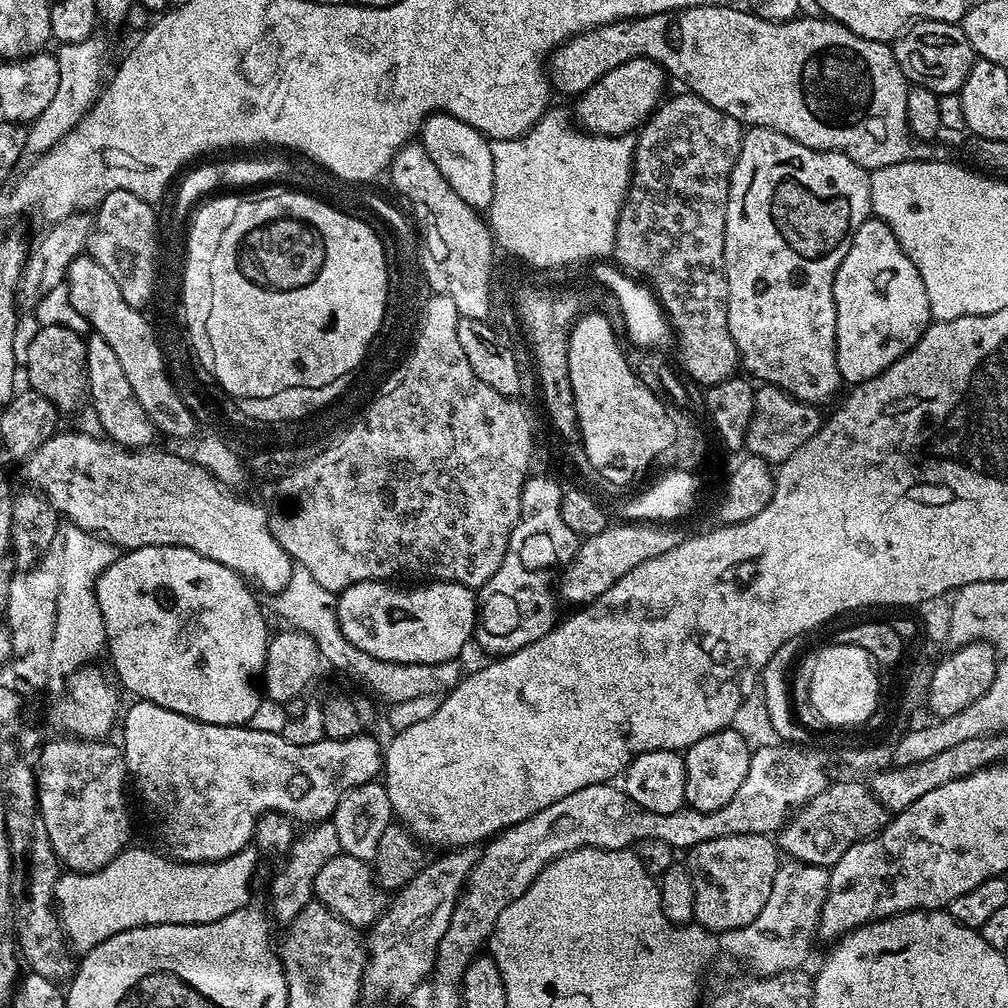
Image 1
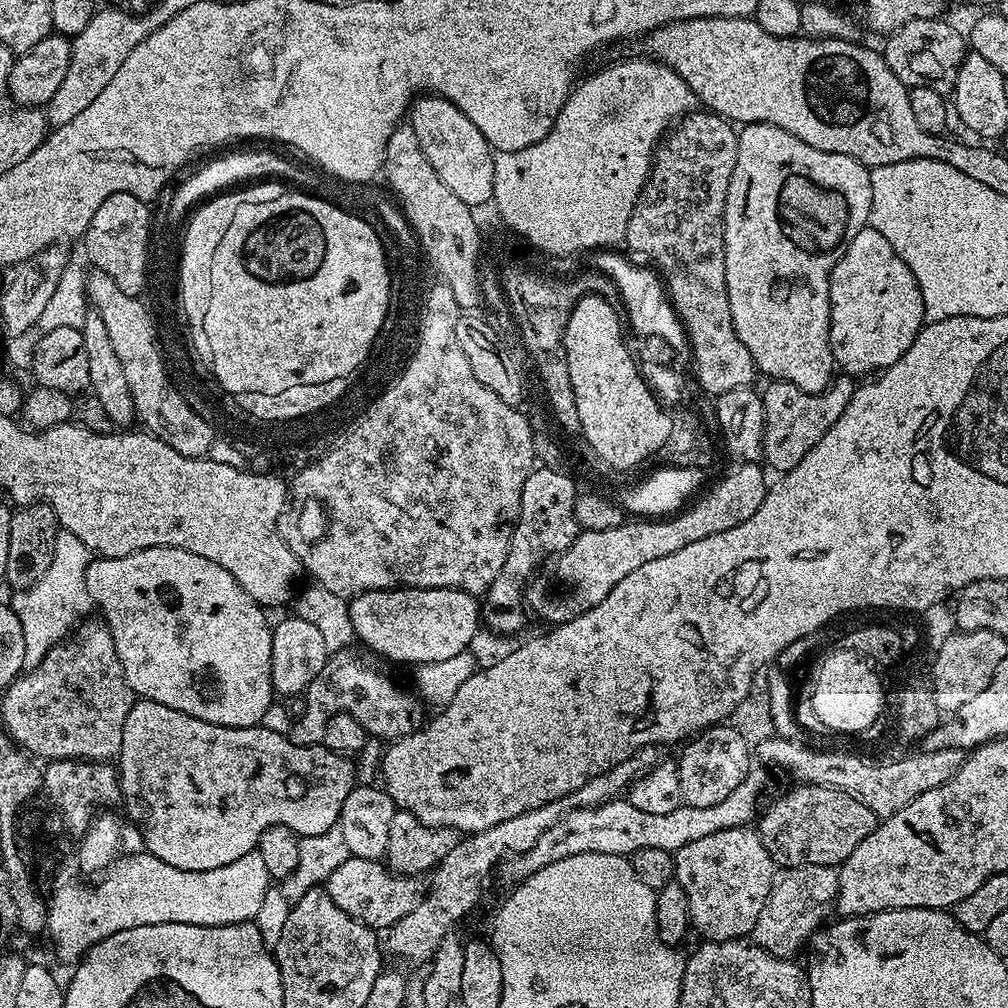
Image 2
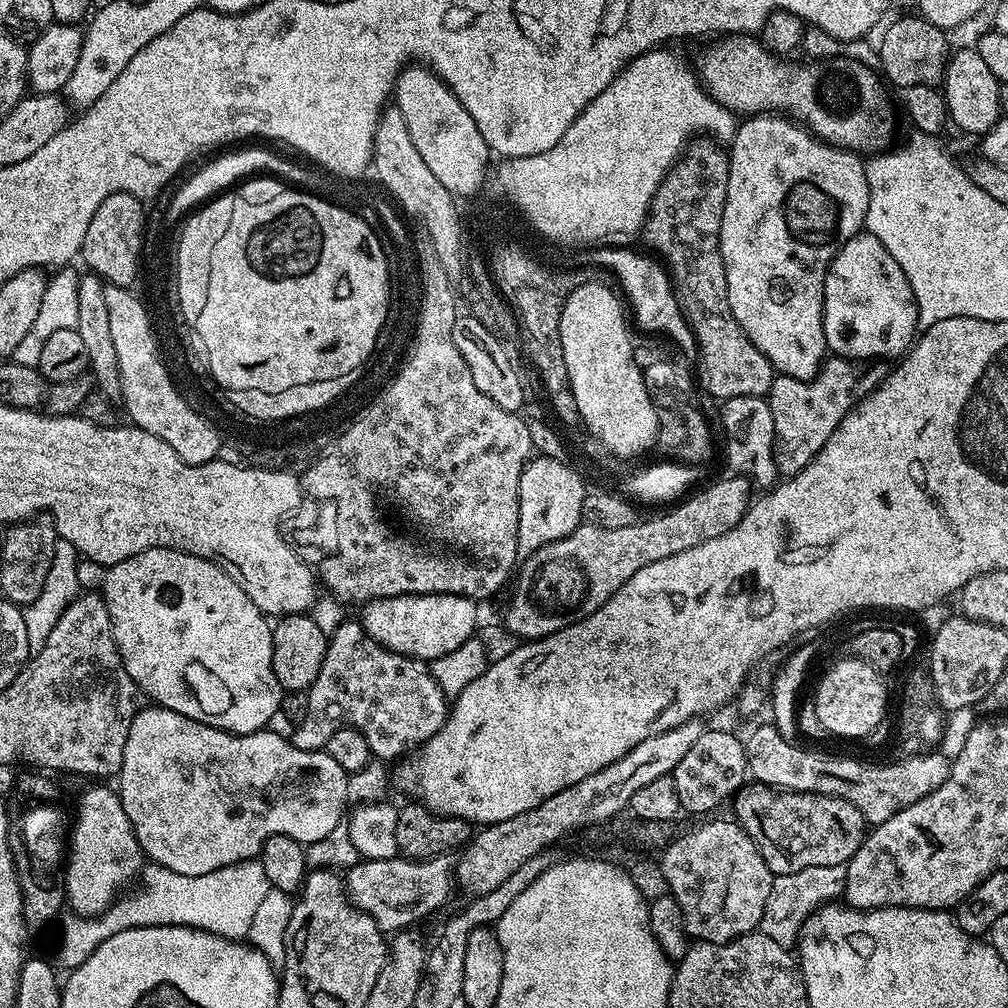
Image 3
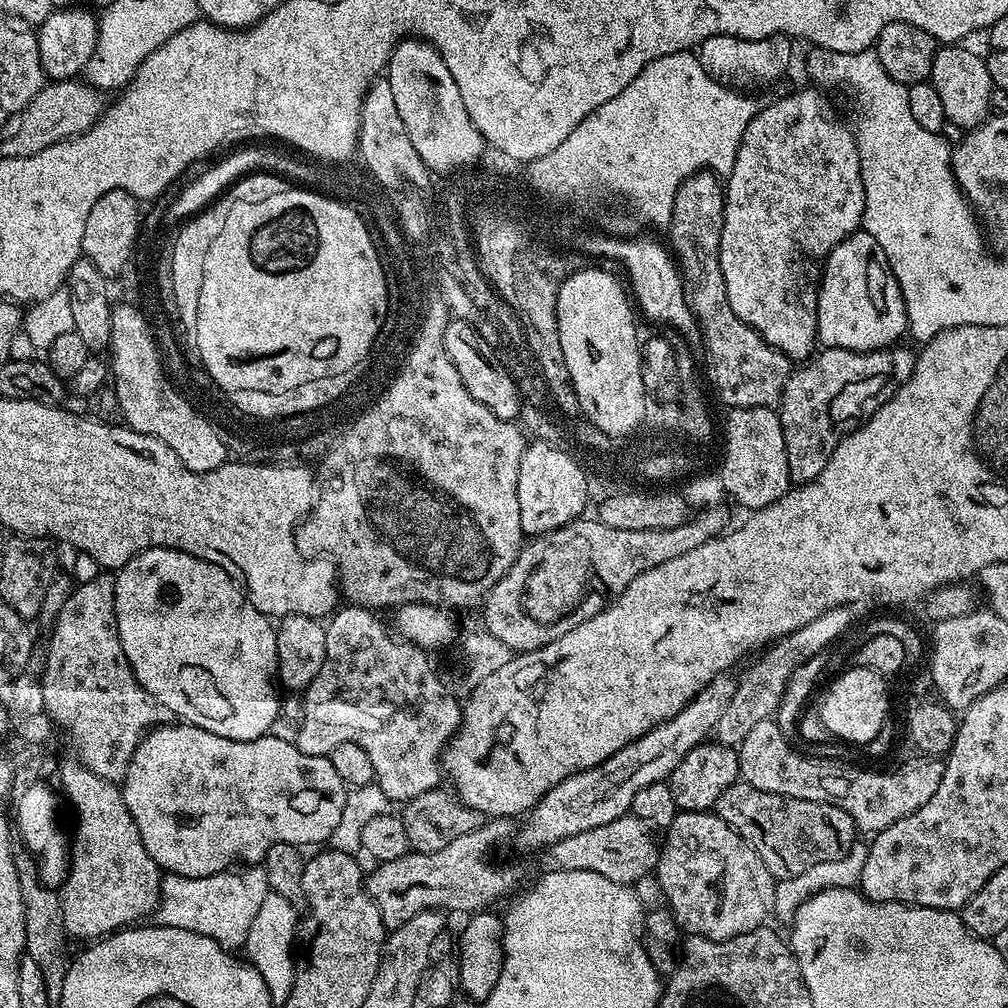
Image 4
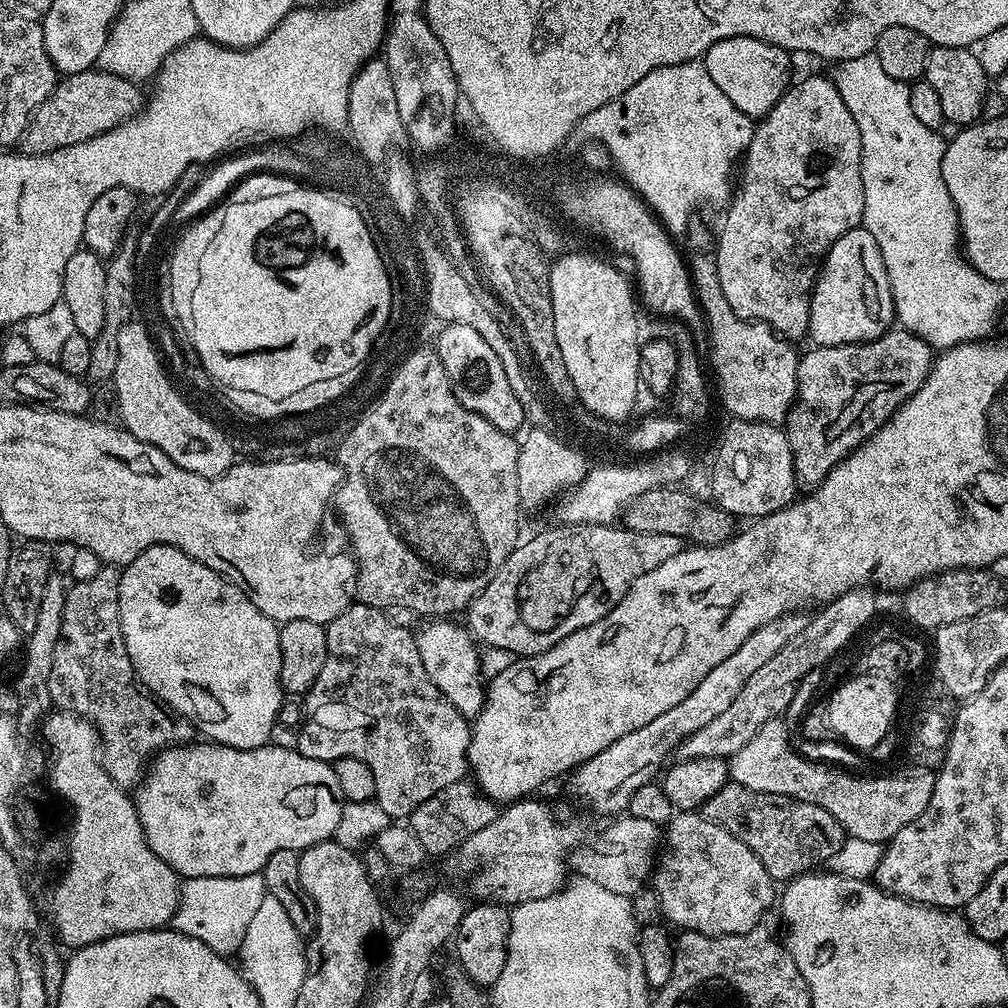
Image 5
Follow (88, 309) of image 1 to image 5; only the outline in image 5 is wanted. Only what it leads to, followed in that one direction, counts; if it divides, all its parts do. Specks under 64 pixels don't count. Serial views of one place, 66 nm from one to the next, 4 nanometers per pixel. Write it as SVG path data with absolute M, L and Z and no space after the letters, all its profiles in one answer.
M133 318L118 330L118 366L114 377L116 400L120 403L119 423L134 438L158 446L170 462L182 470L203 476L223 476L234 463L234 449L219 428L197 412L176 391L165 361L158 351L147 323Z

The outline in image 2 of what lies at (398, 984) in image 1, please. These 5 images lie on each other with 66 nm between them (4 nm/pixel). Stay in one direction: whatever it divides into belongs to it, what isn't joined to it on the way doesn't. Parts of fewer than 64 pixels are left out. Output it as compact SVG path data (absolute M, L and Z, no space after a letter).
M652 746L638 750L626 762L590 778L586 786L582 786L577 792L538 806L526 814L518 814L518 818L506 818L506 822L498 822L498 826L490 826L490 830L465 835L458 842L458 846L454 846L454 850L450 850L446 858L442 858L440 867L431 873L432 884L430 880L430 887L425 891L422 902L414 906L414 910L410 910L406 918L402 918L393 928L387 929L387 951L389 948L394 955L401 956L412 964L427 965L439 944L456 928L455 924L479 902L480 895L484 892L484 883L496 863L499 865L509 854L530 850L530 846L534 846L534 842L538 842L538 838L542 838L542 834L546 834L546 830L550 830L550 826L554 826L554 822L558 822L558 818L562 818L566 810L593 808L627 793L628 787L643 772L649 772L658 763L656 752L657 749Z

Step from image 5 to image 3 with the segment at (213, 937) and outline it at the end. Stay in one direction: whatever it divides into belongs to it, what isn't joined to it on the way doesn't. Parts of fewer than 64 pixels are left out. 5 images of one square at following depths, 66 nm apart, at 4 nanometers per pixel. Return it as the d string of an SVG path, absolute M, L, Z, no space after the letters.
M259 859L243 860L201 876L174 874L174 870L149 863L139 877L139 884L140 888L133 887L127 894L121 895L101 916L89 918L68 914L59 921L60 949L56 956L60 959L61 969L71 970L82 966L82 962L86 962L86 958L90 958L90 954L94 954L94 950L106 942L106 938L131 928L177 924L179 928L201 928L204 932L213 932L228 940L240 940L247 937L250 922L254 922L254 913L270 887L266 870L262 870Z

